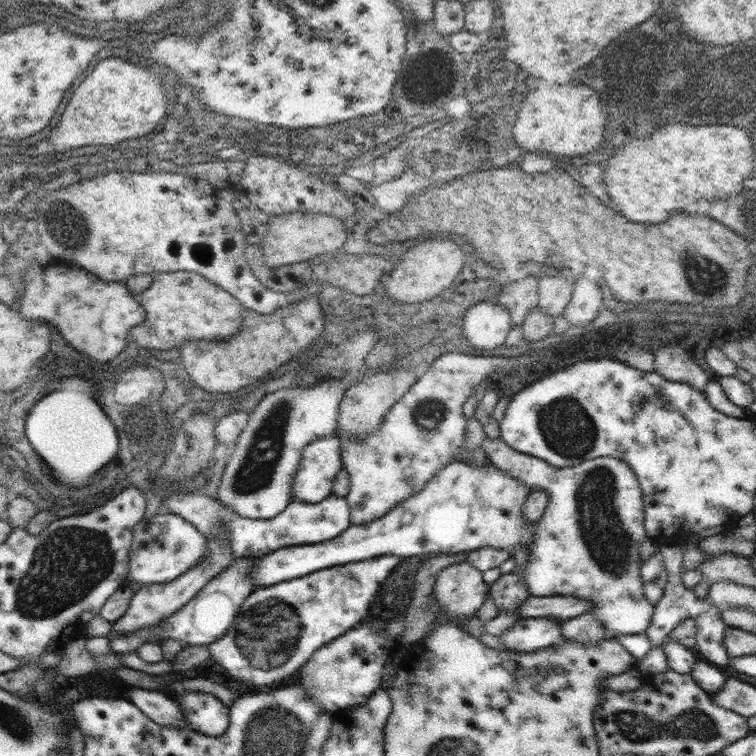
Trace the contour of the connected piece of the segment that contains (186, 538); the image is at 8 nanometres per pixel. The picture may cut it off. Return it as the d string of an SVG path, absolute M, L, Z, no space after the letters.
M165 510L165 514L157 514L151 520L141 520L135 526L133 542L131 542L131 562L127 570L127 582L139 584L169 584L183 576L185 572L197 568L207 558L209 540L201 536L189 522L183 522L179 516Z

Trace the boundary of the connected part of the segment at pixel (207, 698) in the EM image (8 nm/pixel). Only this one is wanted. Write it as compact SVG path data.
M185 694L181 702L177 702L187 716L189 724L207 736L221 736L229 726L229 706L225 706L213 694Z

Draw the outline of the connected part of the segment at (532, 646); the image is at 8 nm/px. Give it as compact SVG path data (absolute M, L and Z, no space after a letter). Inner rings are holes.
M519 618L497 638L509 652L535 652L543 648L563 646L565 638L559 632L559 620L551 618Z

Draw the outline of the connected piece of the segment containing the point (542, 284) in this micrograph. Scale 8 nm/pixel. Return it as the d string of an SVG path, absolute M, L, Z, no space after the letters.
M543 276L543 278L539 278L537 294L539 294L537 308L553 318L559 318L571 300L573 286L569 282L565 282L563 278Z

